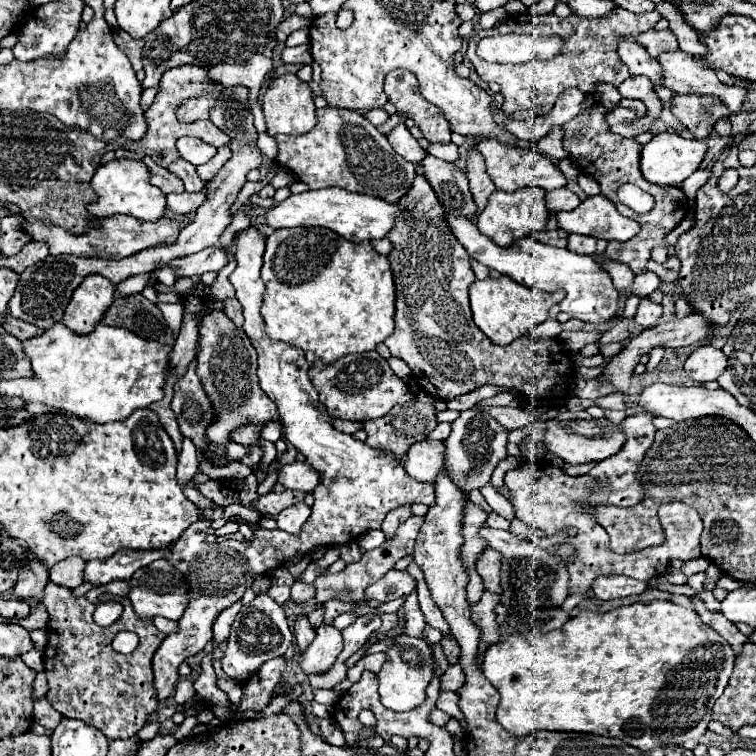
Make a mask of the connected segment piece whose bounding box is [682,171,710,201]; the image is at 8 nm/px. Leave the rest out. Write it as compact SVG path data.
M696 171L696 173L692 173L692 175L682 183L682 189L684 189L688 201L694 201L696 191L708 181L708 177L710 177L710 171L702 171L702 175L700 175L700 171Z

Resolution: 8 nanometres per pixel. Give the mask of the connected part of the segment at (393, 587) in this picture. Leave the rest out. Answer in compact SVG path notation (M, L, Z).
M392 569L380 581L366 587L366 599L374 599L374 601L384 603L384 601L392 601L398 597L406 597L414 589L416 589L416 581L408 571L394 571Z

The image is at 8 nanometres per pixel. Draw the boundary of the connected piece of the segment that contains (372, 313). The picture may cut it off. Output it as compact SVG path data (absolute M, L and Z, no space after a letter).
M322 227L276 229L266 239L262 281L266 285L262 303L266 333L272 339L290 343L302 351L312 351L324 365L330 365L350 353L372 351L394 331L392 269L388 257L376 253L368 241L352 243Z

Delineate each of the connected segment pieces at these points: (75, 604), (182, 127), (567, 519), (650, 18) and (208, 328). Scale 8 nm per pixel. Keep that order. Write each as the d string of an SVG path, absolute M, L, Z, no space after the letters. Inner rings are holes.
M52 581L46 585L44 605L50 613L46 627L50 635L44 649L44 669L50 685L46 697L60 715L86 721L100 729L108 739L128 739L134 737L148 715L158 709L158 697L152 683L152 657L166 635L154 627L152 619L136 617L128 597L102 593L98 603L110 599L122 603L124 613L116 623L100 627L92 619L96 603L90 603L84 595L76 597L70 587ZM120 631L132 631L140 637L140 645L132 655L120 655L112 649L112 639Z
M180 65L180 67L174 67L170 71L166 71L160 79L160 89L158 89L158 95L154 99L154 103L150 105L150 109L146 111L146 125L148 125L148 131L146 135L142 137L142 141L116 141L116 147L126 147L130 151L136 151L136 153L148 153L160 167L170 167L180 155L176 151L176 141L182 137L182 135L190 135L190 137L198 137L214 147L220 147L220 145L228 145L230 143L230 137L226 137L224 131L220 131L212 121L194 121L194 123L180 123L178 117L176 117L176 109L188 101L190 97L198 97L202 93L212 93L214 97L218 97L218 93L222 93L222 85L220 83L214 83L210 77L208 77L208 67L200 67L200 65Z
M642 411L638 415L626 417L620 423L622 431L626 433L626 445L622 445L622 449L616 453L616 457L608 459L608 461L616 463L614 471L610 465L610 473L600 473L600 475L586 473L586 475L572 477L554 465L546 465L546 461L526 461L524 465L508 471L504 477L504 485L512 491L512 505L514 505L516 517L522 519L526 525L544 531L546 537L554 537L558 533L576 529L576 535L566 539L566 545L574 547L574 551L576 551L576 555L572 555L570 561L564 563L570 573L570 595L584 595L598 575L616 573L616 575L628 575L628 577L640 579L640 581L650 581L652 577L664 575L668 571L672 559L690 561L690 559L700 557L700 541L698 539L702 533L702 519L698 517L698 513L692 507L688 507L684 503L660 505L658 517L660 517L660 525L662 525L666 537L662 544L642 549L642 551L634 551L628 555L616 555L610 551L608 533L598 525L598 521L592 513L592 509L600 507L600 505L628 507L628 505L638 503L644 497L634 473L636 473L646 449L654 441L656 427L652 425L652 419L654 419L652 413Z
M616 9L610 13L610 17L578 17L570 15L560 19L554 13L546 15L532 14L530 19L526 17L510 17L502 25L526 25L526 34L536 36L558 36L565 40L566 45L562 53L552 59L552 61L528 61L524 65L498 65L498 63L486 63L476 55L476 45L482 37L488 37L490 29L480 29L476 35L470 37L468 41L468 59L476 73L480 75L482 81L496 81L500 85L500 93L504 95L502 109L506 113L516 113L516 111L532 111L534 115L544 115L552 109L556 99L566 91L566 89L580 89L584 93L594 93L596 83L610 83L618 87L624 79L630 77L626 65L622 65L622 59L618 57L618 41L624 37L634 37L638 39L640 33L652 29L660 21L658 11L648 11L642 15L630 13L626 9Z
M210 311L202 319L198 343L200 351L196 373L214 409L214 421L210 423L210 429L206 429L206 439L212 447L224 449L228 461L240 461L248 454L249 448L234 443L230 439L232 431L246 423L264 425L266 421L276 417L276 405L260 387L260 381L256 377L256 349L252 347L248 335L240 327L236 327L222 311Z

